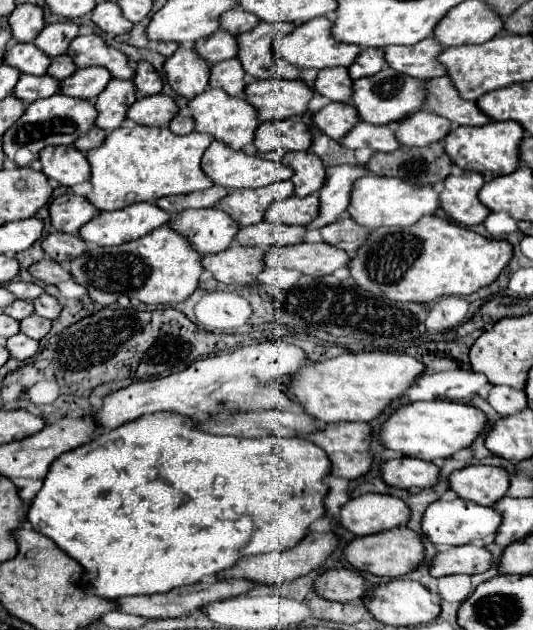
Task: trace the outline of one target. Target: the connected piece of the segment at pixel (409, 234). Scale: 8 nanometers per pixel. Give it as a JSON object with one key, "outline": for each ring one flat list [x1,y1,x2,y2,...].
{"outline":[[425,216,407,228,377,228,349,262,349,270,359,288,393,302,431,302,441,296,467,296,497,280,501,270,511,262,513,246,507,240,485,238,461,224,439,216]]}

